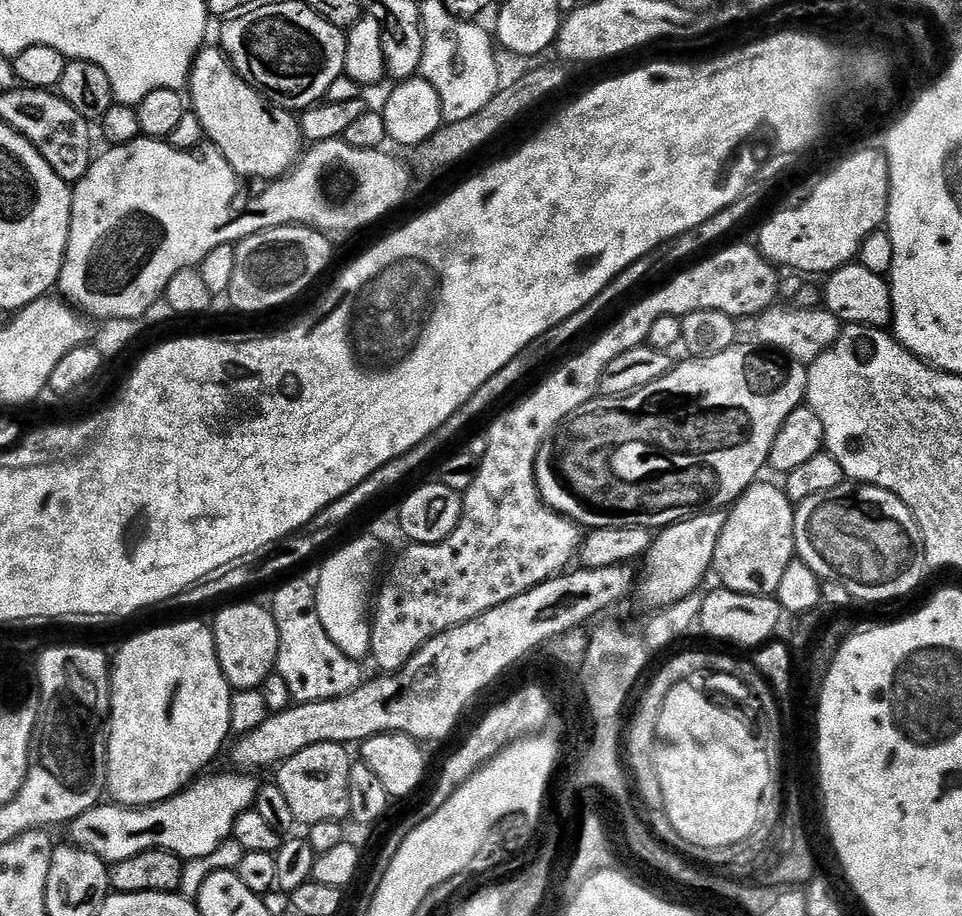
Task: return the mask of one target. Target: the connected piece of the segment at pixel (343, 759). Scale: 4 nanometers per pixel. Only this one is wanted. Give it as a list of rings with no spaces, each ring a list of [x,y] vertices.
[[[319,744],[310,746],[298,754],[294,754],[289,760],[279,765],[275,783],[280,785],[282,794],[286,799],[294,818],[301,825],[311,826],[316,823],[330,823],[332,821],[344,822],[350,816],[350,770],[354,763],[353,757],[348,757],[349,749],[342,744]]]

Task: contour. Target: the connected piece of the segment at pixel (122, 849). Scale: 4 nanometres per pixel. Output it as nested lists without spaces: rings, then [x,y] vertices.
[[[244,770],[236,771],[240,772],[205,775],[189,784],[177,796],[161,804],[152,804],[149,808],[125,808],[123,804],[115,802],[101,802],[72,820],[71,843],[98,854],[98,858],[109,865],[155,848],[173,852],[181,858],[213,854],[231,837],[236,819],[249,811],[256,802],[258,780],[252,777],[255,775]]]

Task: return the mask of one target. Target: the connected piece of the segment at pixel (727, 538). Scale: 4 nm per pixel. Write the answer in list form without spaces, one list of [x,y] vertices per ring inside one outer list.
[[[757,482],[751,484],[746,491],[740,495],[740,499],[731,505],[730,511],[725,515],[724,525],[718,538],[718,546],[714,550],[712,568],[714,576],[720,579],[723,587],[729,588],[738,594],[750,594],[751,596],[775,597],[778,590],[778,582],[782,582],[782,574],[786,566],[796,556],[796,535],[794,534],[794,522],[796,521],[796,509],[783,487],[772,484]]]

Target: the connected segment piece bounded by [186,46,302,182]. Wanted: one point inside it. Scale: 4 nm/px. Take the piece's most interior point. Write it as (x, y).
(260, 140)

